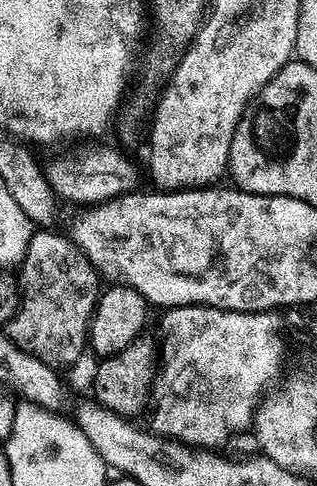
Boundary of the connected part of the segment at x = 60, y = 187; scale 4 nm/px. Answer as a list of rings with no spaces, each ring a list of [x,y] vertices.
[[[100,144],[84,147],[75,158],[68,156],[47,165],[45,178],[59,201],[76,204],[78,208],[104,203],[118,195],[135,191],[139,185],[135,166],[116,149]]]

